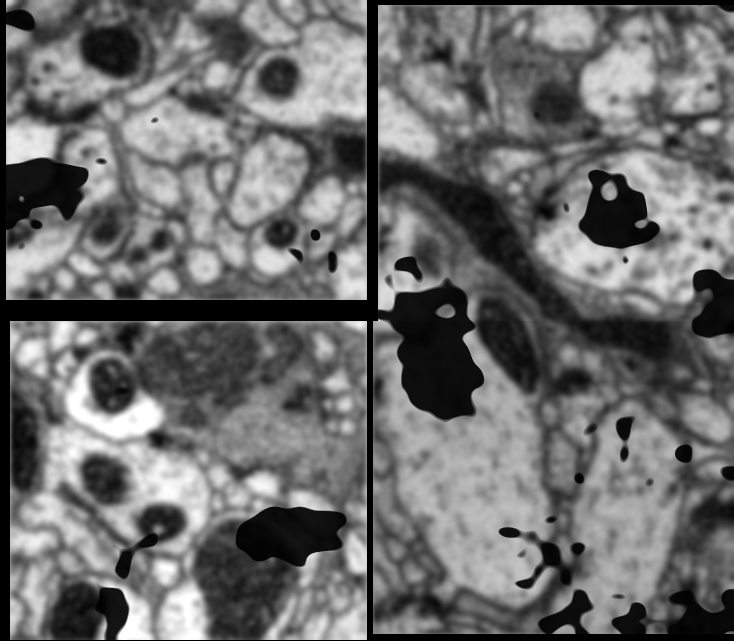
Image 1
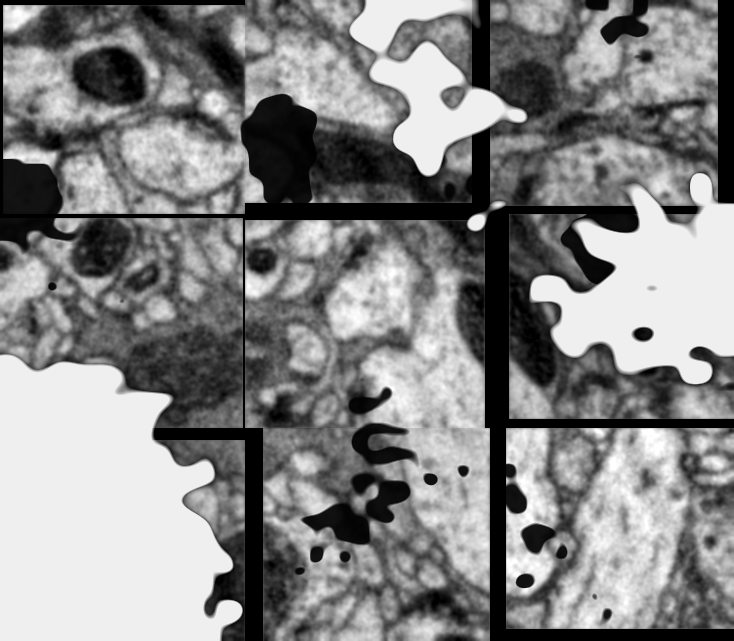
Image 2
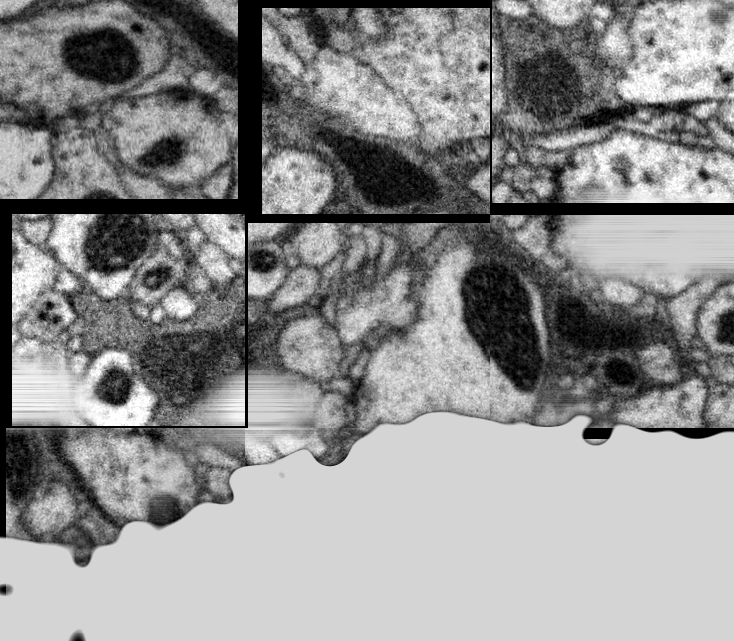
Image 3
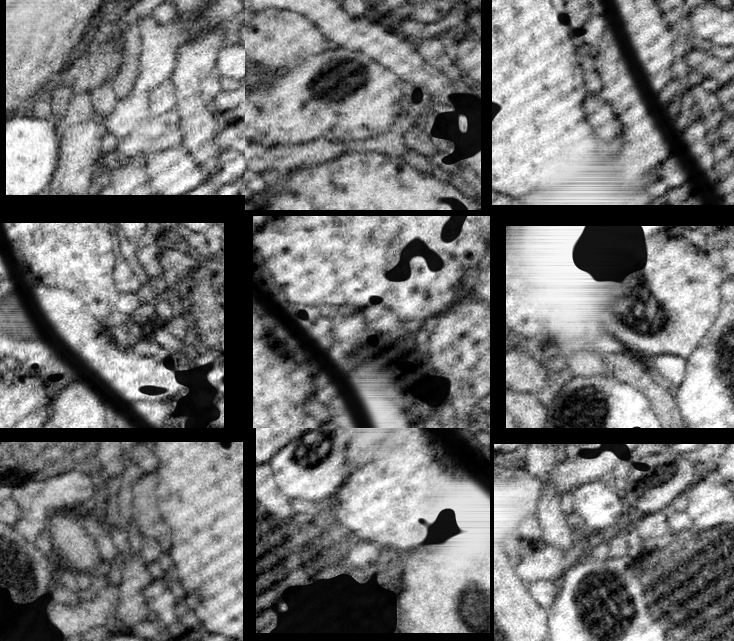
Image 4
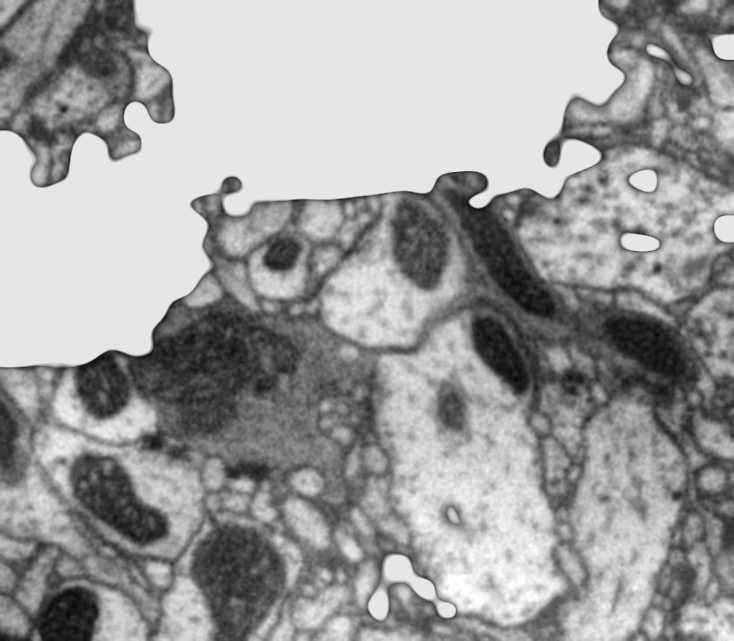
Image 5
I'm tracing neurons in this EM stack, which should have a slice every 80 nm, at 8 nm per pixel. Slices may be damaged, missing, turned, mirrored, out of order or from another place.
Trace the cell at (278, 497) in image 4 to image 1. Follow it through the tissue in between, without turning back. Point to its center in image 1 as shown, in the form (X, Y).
(232, 244)

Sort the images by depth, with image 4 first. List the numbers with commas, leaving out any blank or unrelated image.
4, 5, 1, 2, 3

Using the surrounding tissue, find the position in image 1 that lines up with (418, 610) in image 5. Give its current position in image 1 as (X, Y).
(423, 602)

